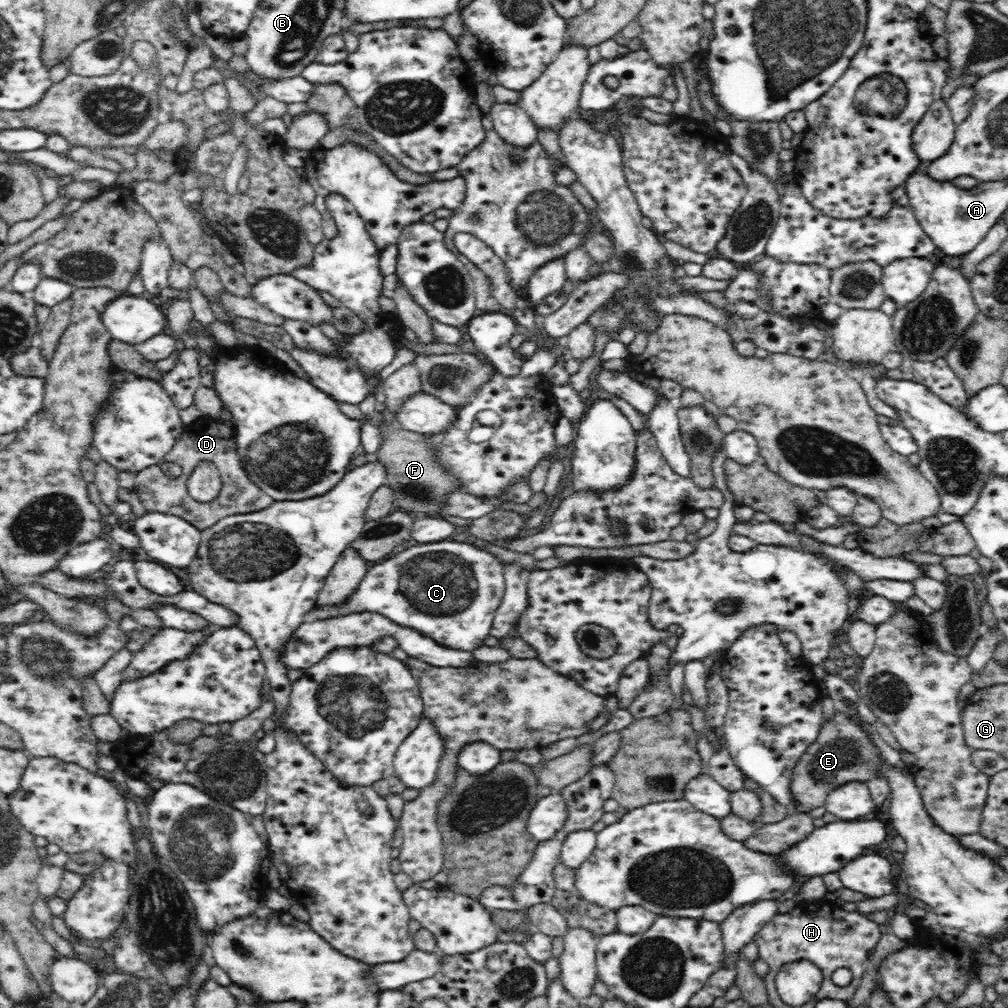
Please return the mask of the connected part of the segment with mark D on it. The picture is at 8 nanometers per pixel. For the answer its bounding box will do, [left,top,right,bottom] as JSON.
[132,416,274,531]

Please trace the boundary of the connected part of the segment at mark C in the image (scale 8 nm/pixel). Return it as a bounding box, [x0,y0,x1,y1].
[311,541,505,652]

